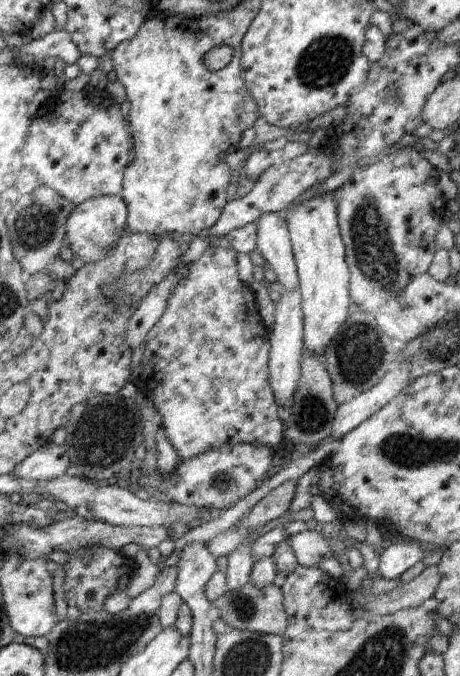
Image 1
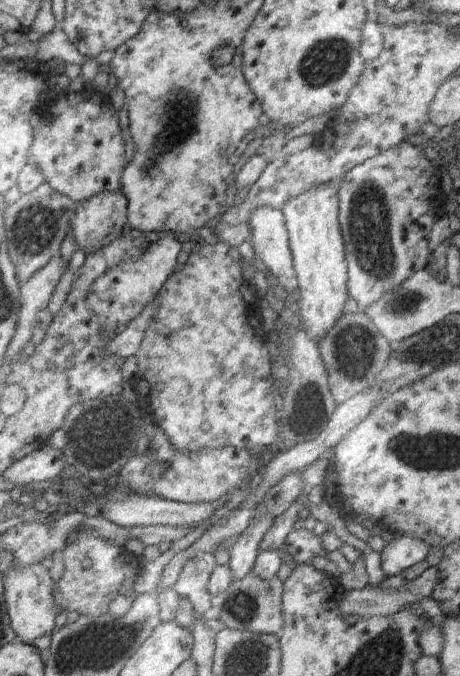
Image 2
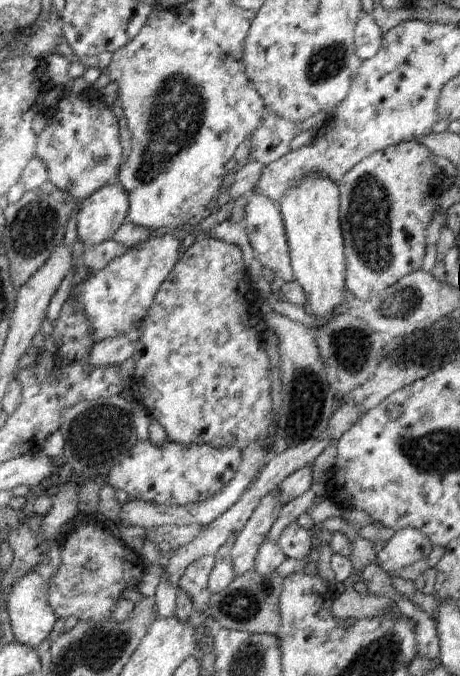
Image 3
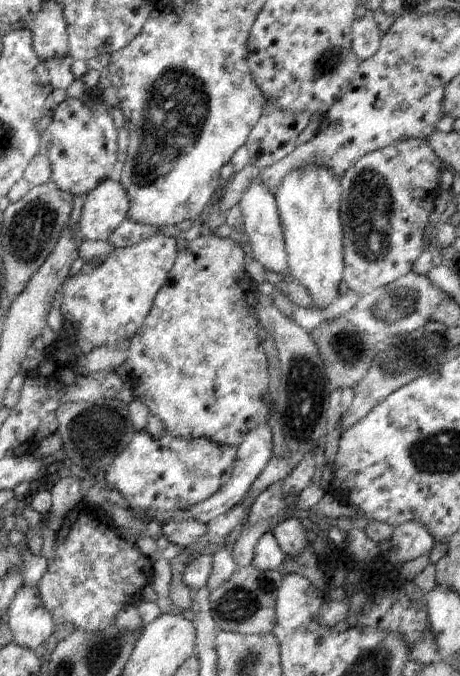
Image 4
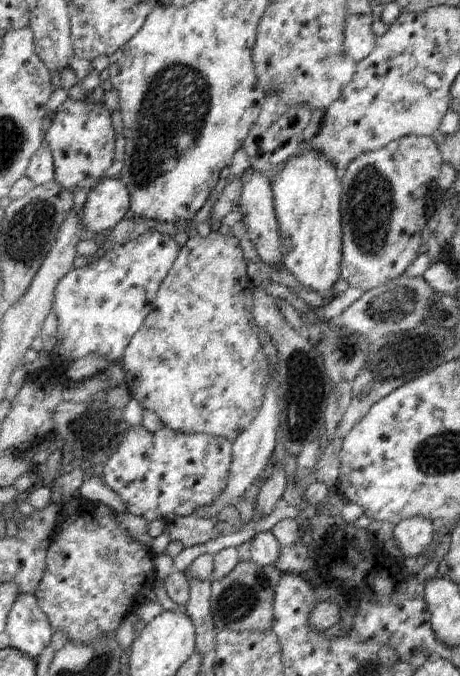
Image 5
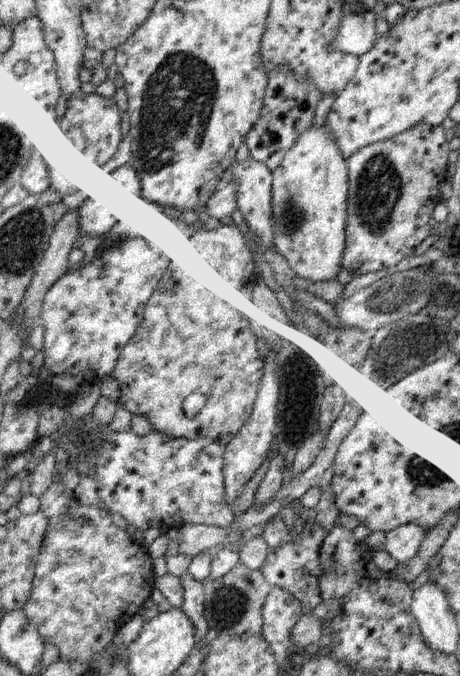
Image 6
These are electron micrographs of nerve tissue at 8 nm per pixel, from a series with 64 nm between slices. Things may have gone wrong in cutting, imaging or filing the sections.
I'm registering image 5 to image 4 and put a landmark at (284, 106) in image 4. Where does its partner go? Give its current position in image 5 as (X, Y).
(284, 106)

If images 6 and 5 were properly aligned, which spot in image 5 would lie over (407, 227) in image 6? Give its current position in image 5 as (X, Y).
(397, 239)

